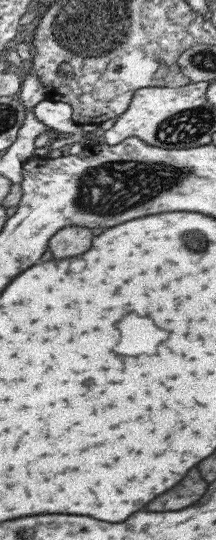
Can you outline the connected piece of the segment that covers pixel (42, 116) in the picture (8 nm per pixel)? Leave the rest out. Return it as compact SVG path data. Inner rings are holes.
M45 98L33 107L33 112L35 118L48 126L56 137L83 134L81 125L76 125L70 119L72 115L70 104Z

